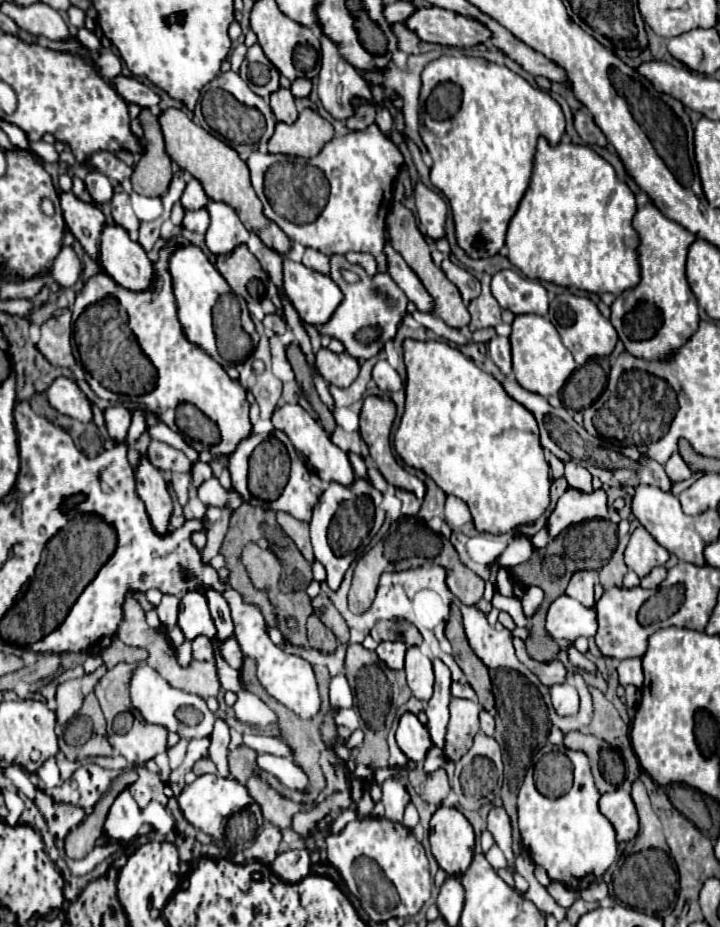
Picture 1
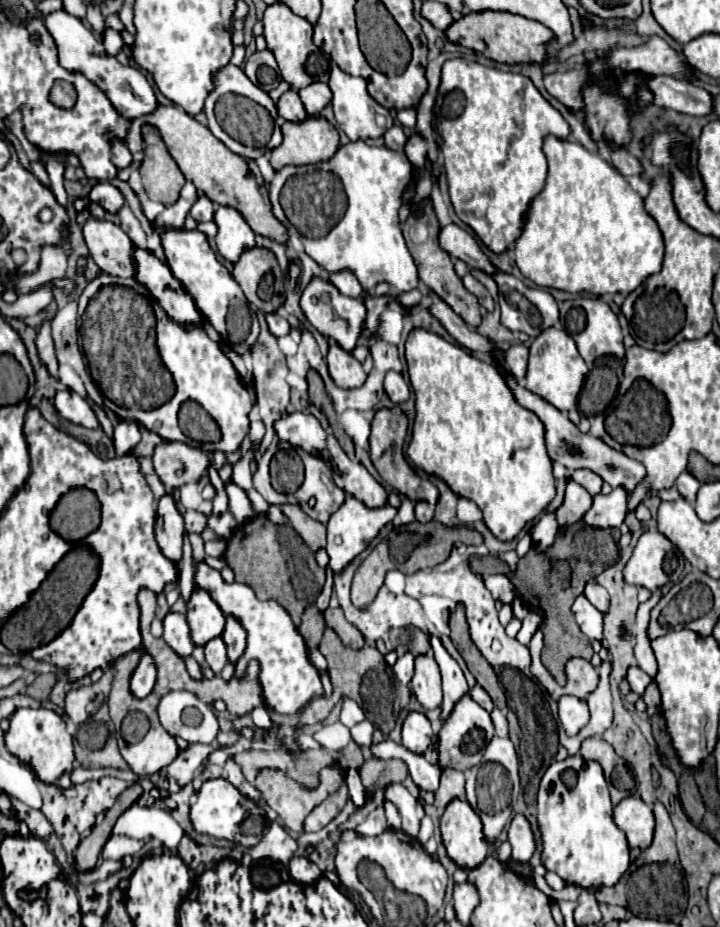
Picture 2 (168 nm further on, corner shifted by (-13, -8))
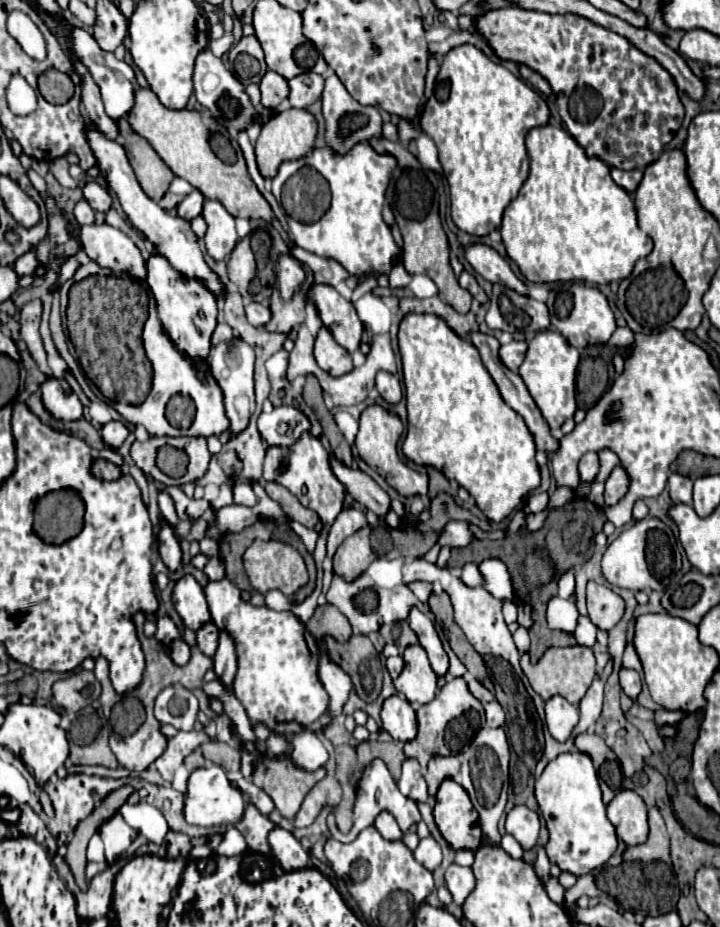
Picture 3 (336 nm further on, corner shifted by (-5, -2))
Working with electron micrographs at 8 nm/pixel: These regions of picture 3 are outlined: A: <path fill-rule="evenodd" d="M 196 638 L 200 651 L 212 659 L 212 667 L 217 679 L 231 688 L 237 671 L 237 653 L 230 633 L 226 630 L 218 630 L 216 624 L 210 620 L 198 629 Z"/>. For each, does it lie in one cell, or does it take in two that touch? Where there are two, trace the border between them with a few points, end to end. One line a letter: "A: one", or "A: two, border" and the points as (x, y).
A: two, border (219, 630), (217, 647), (212, 659)

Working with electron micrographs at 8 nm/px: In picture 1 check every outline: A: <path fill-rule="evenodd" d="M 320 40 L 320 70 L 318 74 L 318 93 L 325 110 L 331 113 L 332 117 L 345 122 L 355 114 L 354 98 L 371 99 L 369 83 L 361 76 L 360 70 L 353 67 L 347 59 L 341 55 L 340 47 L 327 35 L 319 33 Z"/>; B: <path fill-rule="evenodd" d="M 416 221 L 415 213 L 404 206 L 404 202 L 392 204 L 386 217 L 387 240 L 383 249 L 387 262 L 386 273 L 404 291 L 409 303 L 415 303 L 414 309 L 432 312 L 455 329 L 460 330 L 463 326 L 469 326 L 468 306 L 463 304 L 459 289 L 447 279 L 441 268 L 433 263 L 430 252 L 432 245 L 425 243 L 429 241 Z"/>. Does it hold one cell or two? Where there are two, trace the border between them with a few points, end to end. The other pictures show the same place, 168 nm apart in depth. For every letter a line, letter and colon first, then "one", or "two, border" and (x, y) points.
A: one
B: two, border (387, 239), (432, 298), (432, 311)

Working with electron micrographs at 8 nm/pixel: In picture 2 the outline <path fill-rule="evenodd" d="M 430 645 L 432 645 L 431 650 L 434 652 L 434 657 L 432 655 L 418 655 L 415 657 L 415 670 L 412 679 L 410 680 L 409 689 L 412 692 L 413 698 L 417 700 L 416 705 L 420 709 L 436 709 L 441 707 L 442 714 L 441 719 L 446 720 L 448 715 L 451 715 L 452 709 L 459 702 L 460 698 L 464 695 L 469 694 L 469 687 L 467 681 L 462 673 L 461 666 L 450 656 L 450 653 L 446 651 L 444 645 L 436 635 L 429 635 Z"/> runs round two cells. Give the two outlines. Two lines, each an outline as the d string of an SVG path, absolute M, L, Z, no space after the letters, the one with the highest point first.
M429 635L431 650L434 652L436 663L441 674L443 688L443 703L441 703L441 719L446 720L460 698L469 694L467 681L462 673L461 666L450 656L444 645L436 635Z
M418 655L415 657L415 670L410 680L409 689L413 698L417 700L416 705L420 709L436 709L443 703L443 688L441 674L436 663L436 658L432 655Z

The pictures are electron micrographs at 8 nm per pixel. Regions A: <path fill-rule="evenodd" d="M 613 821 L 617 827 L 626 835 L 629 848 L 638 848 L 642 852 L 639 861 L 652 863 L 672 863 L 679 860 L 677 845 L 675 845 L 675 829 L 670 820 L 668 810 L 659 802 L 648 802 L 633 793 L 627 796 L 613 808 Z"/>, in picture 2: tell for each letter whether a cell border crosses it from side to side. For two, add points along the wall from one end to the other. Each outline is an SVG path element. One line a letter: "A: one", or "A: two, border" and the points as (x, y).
A: two, border (651, 805), (650, 808), (654, 818), (652, 841), (642, 850)

